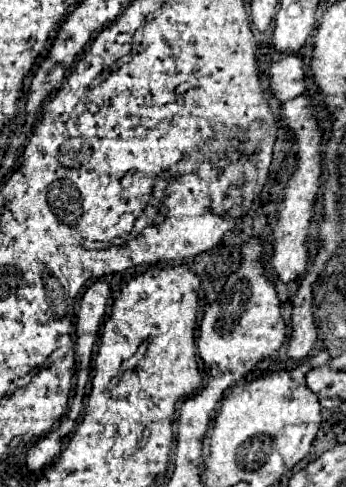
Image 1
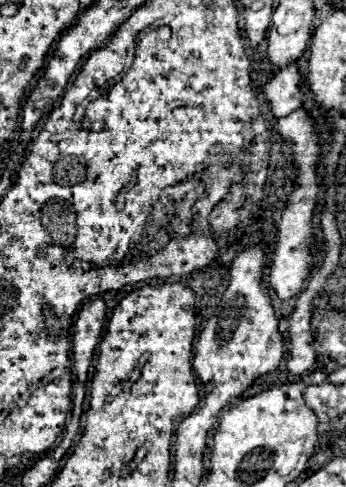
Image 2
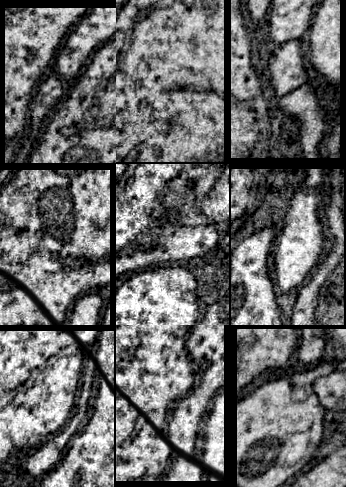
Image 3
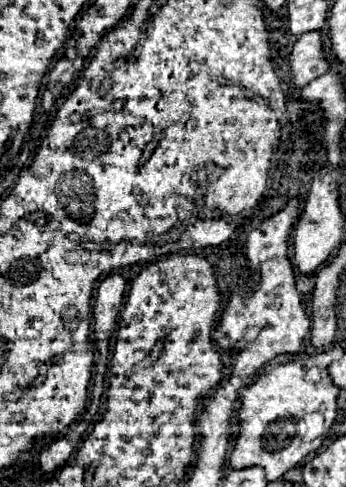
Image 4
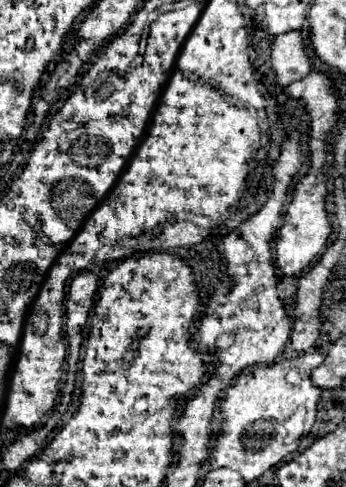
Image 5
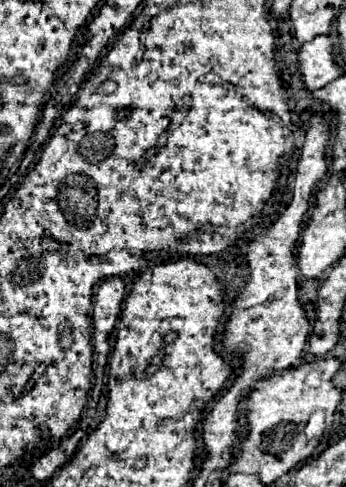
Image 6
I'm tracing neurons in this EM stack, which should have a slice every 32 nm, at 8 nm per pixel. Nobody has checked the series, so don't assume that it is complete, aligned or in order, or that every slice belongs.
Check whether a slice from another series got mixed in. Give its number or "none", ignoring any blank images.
none

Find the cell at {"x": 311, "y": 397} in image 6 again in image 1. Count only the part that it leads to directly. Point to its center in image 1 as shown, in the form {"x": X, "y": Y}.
{"x": 264, "y": 427}

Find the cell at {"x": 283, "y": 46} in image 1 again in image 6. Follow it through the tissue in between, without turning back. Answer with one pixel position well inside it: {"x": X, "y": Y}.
{"x": 318, "y": 2}

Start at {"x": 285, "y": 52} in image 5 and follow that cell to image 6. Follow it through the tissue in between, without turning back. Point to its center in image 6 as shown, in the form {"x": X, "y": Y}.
{"x": 318, "y": 67}

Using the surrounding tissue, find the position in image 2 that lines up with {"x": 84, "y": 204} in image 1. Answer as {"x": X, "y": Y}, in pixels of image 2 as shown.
{"x": 78, "y": 223}

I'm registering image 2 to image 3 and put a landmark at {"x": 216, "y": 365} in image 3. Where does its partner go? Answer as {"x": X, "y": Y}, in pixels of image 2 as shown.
{"x": 224, "y": 383}

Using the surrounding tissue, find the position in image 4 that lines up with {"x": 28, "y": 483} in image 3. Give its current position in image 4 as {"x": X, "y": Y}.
{"x": 42, "y": 476}

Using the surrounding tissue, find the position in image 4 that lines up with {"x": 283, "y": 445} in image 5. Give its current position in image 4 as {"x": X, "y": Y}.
{"x": 306, "y": 440}

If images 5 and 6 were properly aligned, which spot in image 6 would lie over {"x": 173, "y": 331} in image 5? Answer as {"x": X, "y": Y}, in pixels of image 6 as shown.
{"x": 195, "y": 338}

